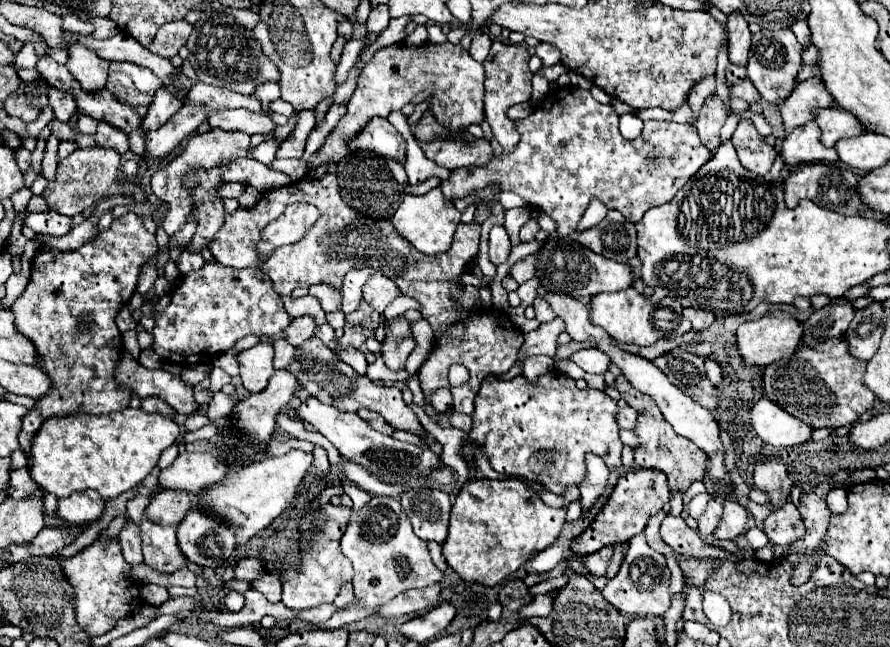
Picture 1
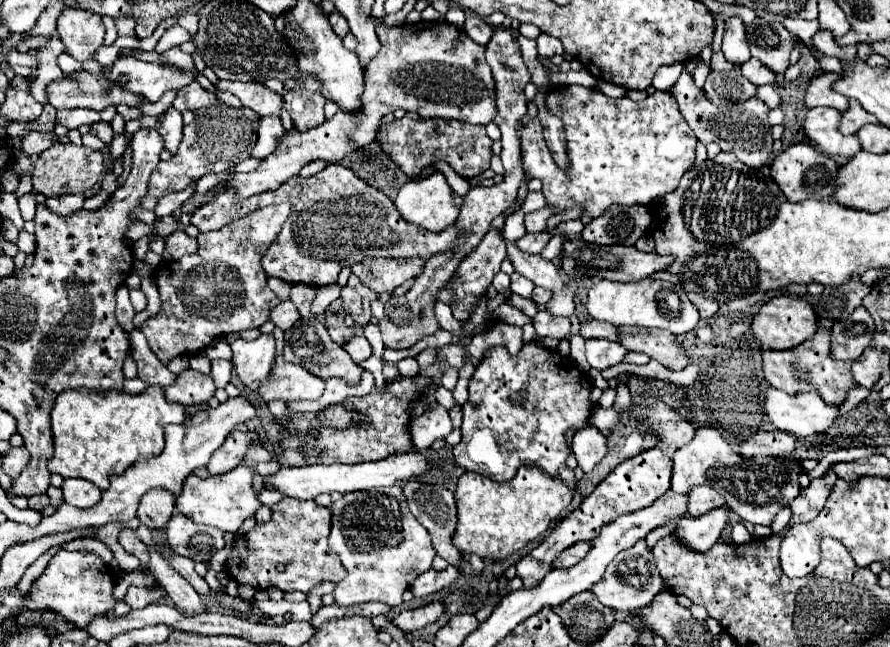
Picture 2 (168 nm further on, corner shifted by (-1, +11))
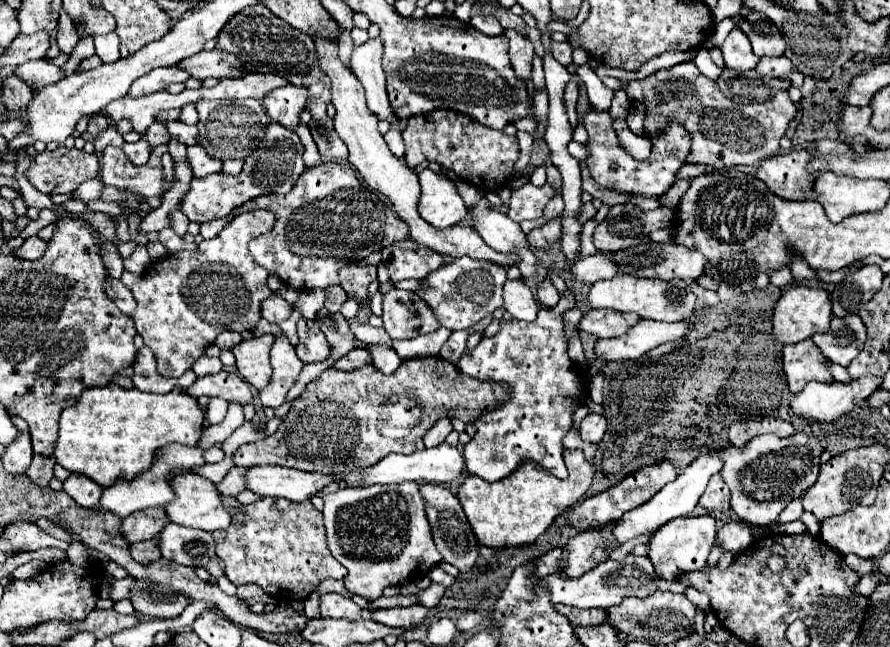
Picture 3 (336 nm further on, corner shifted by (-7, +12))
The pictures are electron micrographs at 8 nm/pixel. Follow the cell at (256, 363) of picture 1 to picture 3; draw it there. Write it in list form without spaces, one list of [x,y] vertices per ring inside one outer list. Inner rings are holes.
[[[263,335],[263,337],[241,341],[239,345],[233,345],[231,349],[237,359],[235,365],[237,365],[239,375],[257,391],[261,391],[271,379],[269,351],[271,351],[273,341],[275,341],[275,335]]]

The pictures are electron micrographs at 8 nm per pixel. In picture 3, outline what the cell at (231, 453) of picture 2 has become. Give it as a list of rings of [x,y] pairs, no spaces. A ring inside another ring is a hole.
[[[441,357],[405,359],[391,375],[383,375],[373,365],[353,371],[327,369],[307,385],[301,397],[293,401],[289,415],[279,425],[275,435],[241,445],[233,459],[239,467],[283,465],[323,475],[347,475],[347,471],[379,463],[379,459],[389,453],[407,455],[423,449],[423,435],[441,417],[455,417],[463,423],[475,423],[483,411],[493,411],[499,403],[505,403],[505,399],[509,399],[505,383],[471,379]],[[407,391],[415,391],[415,403],[423,407],[423,419],[419,419],[419,423],[415,423],[403,439],[387,439],[387,435],[379,435],[379,415],[383,415],[383,403],[387,403],[391,395],[407,395]]]

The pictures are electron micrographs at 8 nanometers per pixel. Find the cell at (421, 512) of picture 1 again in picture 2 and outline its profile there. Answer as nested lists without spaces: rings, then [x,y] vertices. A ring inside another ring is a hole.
[[[407,482],[403,486],[403,492],[405,492],[405,498],[407,498],[407,504],[409,504],[409,510],[411,514],[427,528],[427,532],[431,534],[431,540],[433,540],[433,546],[437,550],[437,554],[441,558],[445,558],[449,564],[457,566],[459,560],[461,560],[461,554],[457,552],[457,548],[451,544],[451,536],[455,532],[455,524],[457,524],[457,510],[455,510],[455,498],[453,498],[453,492],[447,490],[445,486],[437,486],[437,484],[425,484],[425,482]]]

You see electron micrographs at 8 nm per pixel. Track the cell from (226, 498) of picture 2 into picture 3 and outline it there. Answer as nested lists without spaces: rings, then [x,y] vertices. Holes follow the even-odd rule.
[[[181,473],[173,479],[171,487],[175,487],[175,499],[167,503],[165,513],[171,523],[183,525],[183,527],[193,527],[193,529],[203,529],[203,531],[215,531],[215,529],[227,529],[231,525],[231,517],[225,511],[221,503],[221,495],[215,489],[215,485],[195,473]]]

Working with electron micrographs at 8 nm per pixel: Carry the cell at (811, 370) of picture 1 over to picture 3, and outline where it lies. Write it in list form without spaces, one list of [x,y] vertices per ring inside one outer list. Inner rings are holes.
[[[811,339],[785,345],[783,367],[791,393],[799,393],[809,381],[823,381],[823,383],[833,381],[825,367],[825,357]]]

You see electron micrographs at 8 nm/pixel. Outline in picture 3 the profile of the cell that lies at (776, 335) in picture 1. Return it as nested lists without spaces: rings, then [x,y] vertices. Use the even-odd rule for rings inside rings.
[[[793,285],[787,289],[775,305],[773,311],[773,335],[781,343],[799,343],[815,333],[827,333],[831,321],[831,301],[825,289],[821,287],[807,287],[807,285]]]

